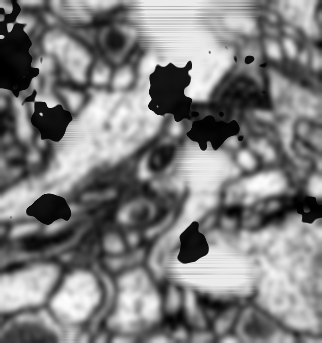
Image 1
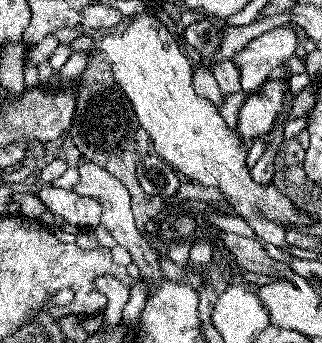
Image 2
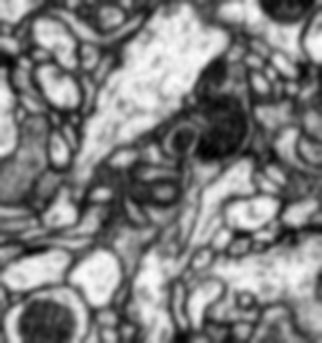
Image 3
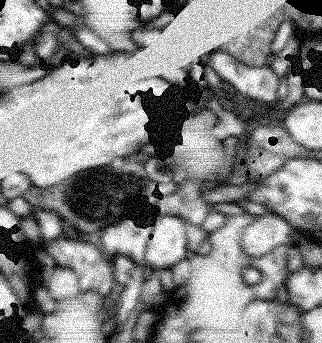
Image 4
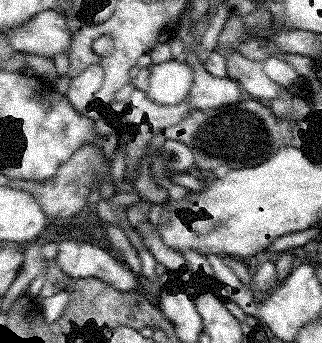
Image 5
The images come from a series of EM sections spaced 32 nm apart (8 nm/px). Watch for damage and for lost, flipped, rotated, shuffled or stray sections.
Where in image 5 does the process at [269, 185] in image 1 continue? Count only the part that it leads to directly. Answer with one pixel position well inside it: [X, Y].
[169, 80]

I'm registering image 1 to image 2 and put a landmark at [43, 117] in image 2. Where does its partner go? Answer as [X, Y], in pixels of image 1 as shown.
[300, 96]

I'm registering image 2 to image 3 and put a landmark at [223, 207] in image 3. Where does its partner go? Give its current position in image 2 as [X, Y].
[106, 206]

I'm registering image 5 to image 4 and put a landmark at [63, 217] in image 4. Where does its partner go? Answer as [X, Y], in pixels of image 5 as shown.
[270, 114]

